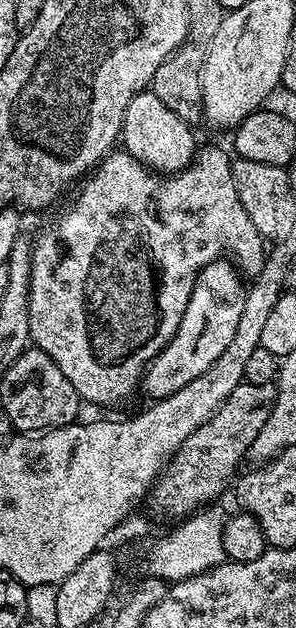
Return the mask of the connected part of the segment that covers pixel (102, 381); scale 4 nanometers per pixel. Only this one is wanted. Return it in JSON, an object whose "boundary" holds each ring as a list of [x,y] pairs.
{"boundary":[[[200,146],[197,158],[183,171],[164,177],[156,173],[144,163],[139,163],[125,149],[115,149],[108,153],[99,166],[90,172],[89,177],[82,180],[83,188],[75,199],[75,204],[59,219],[56,227],[51,227],[39,240],[34,240],[31,249],[31,280],[29,281],[29,333],[31,343],[40,347],[53,361],[57,361],[57,369],[69,377],[73,389],[77,389],[80,400],[84,404],[100,403],[107,407],[110,403],[119,403],[122,399],[130,397],[134,391],[141,387],[143,373],[151,358],[163,348],[166,343],[177,333],[181,325],[181,313],[185,313],[185,305],[189,305],[189,297],[193,293],[195,279],[199,270],[209,265],[214,259],[220,258],[219,247],[248,247],[251,250],[252,272],[258,273],[263,267],[265,258],[265,240],[259,230],[249,221],[249,213],[245,213],[245,205],[241,205],[241,197],[237,197],[237,185],[233,185],[230,154],[226,155],[219,147]]]}

